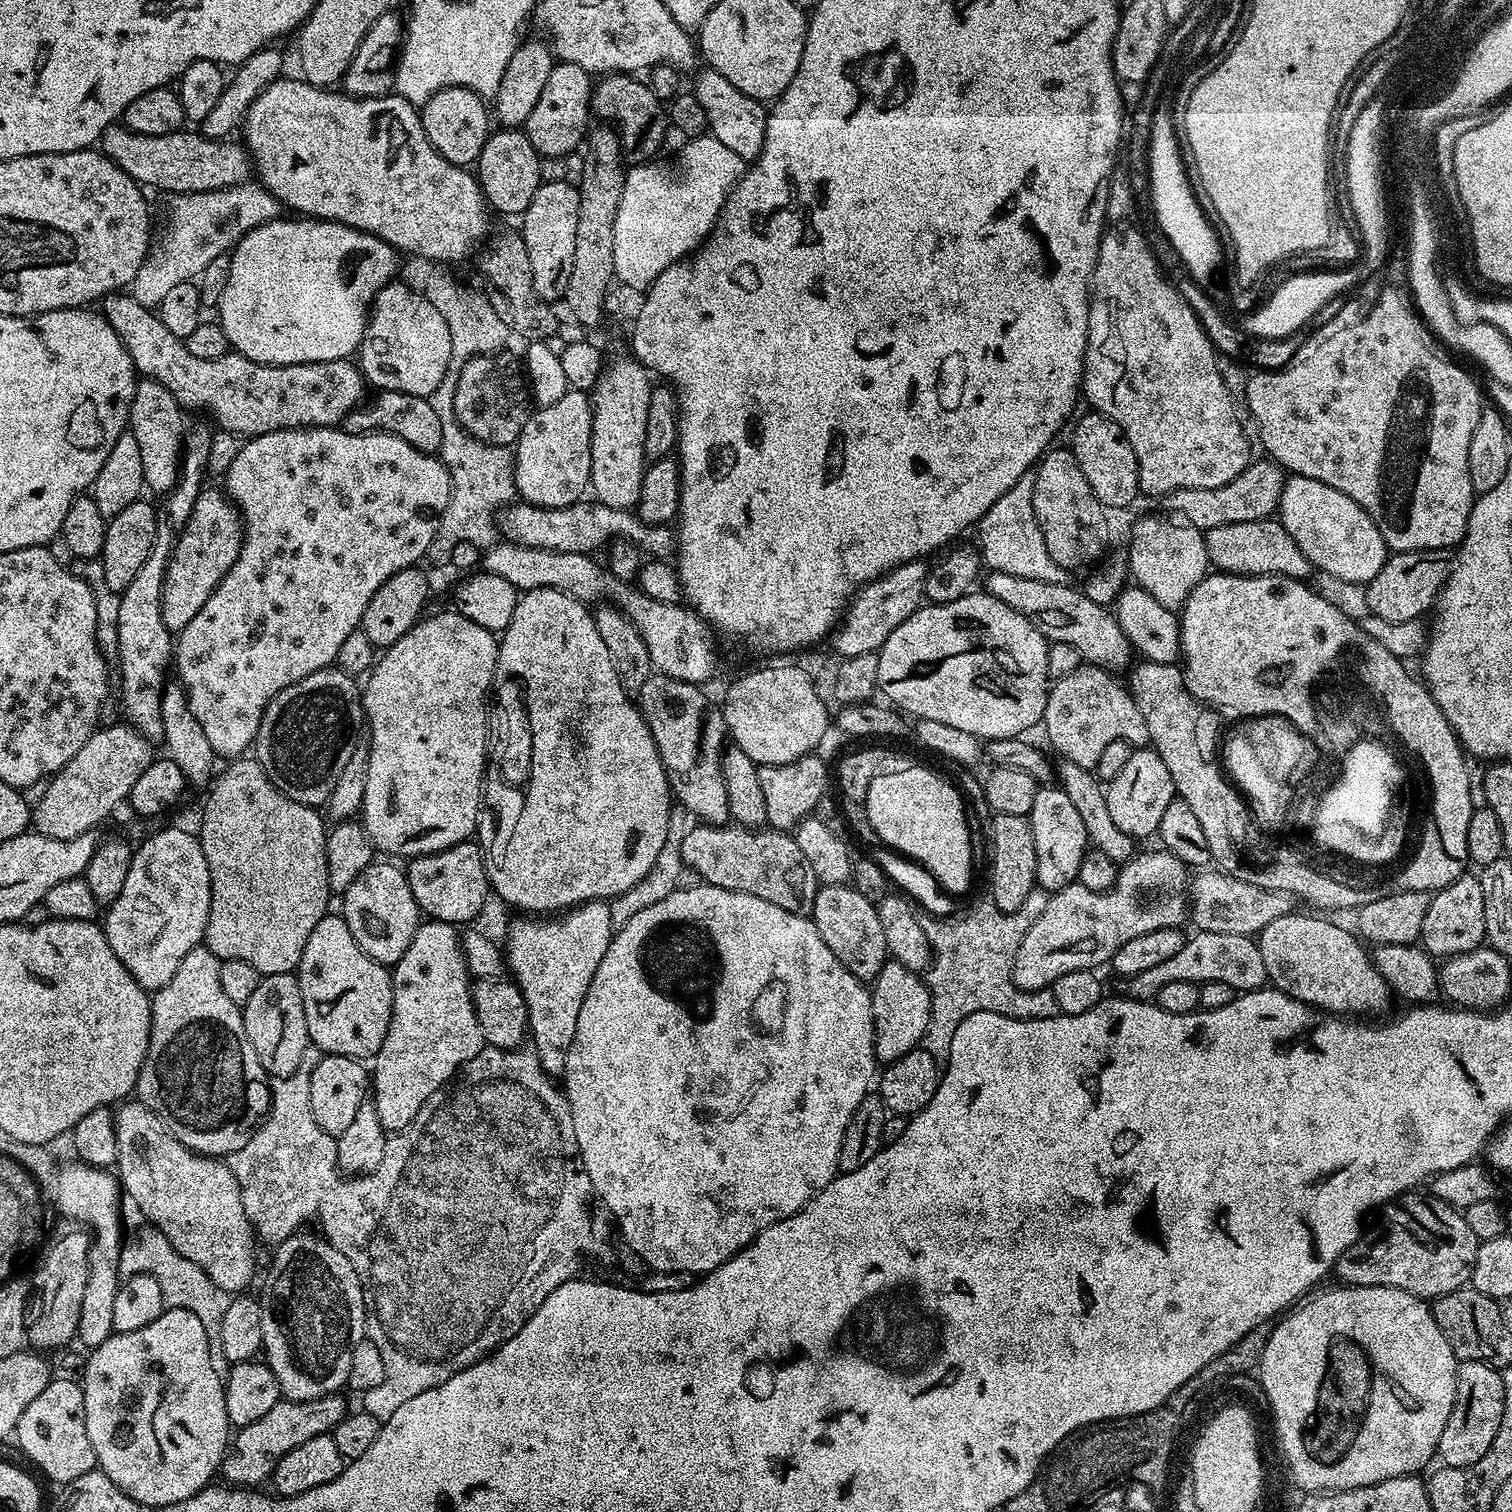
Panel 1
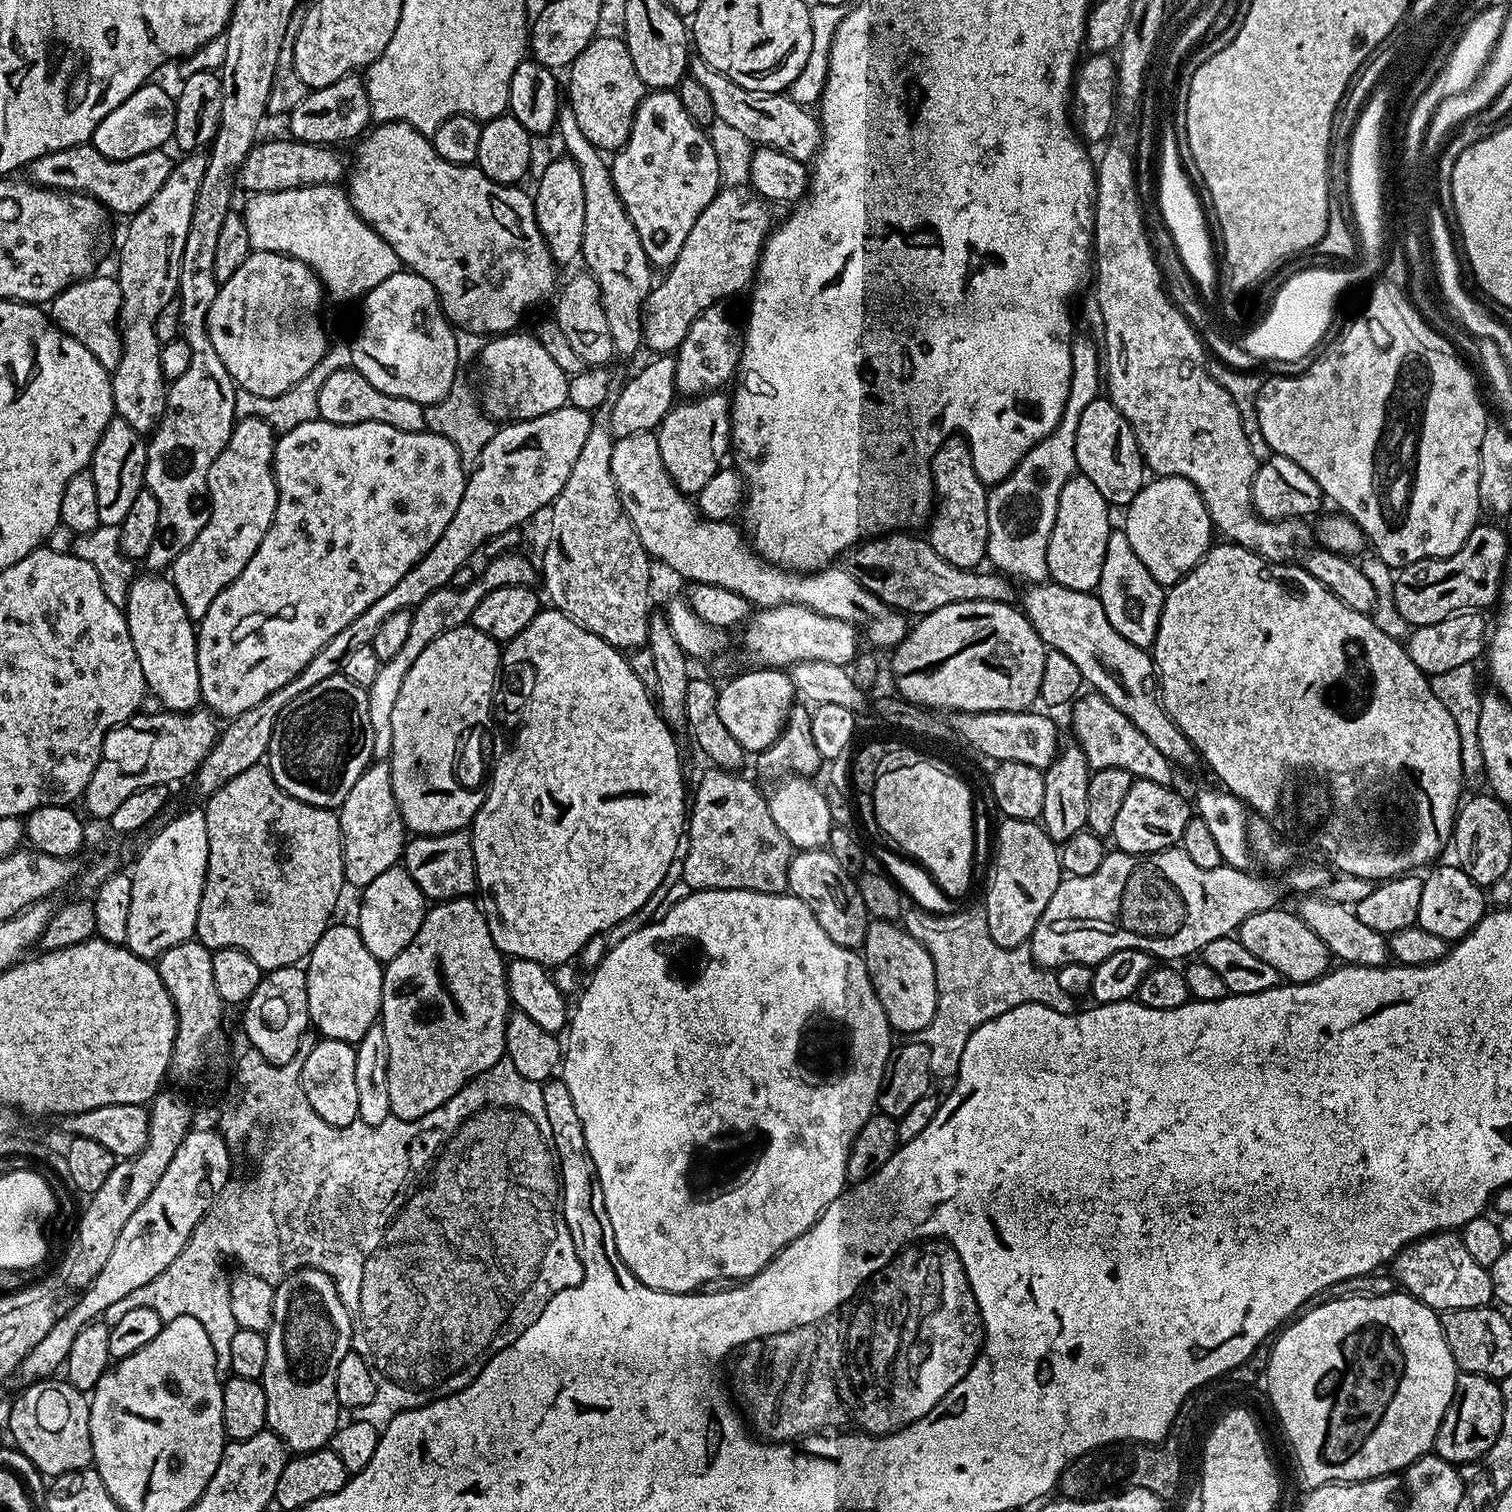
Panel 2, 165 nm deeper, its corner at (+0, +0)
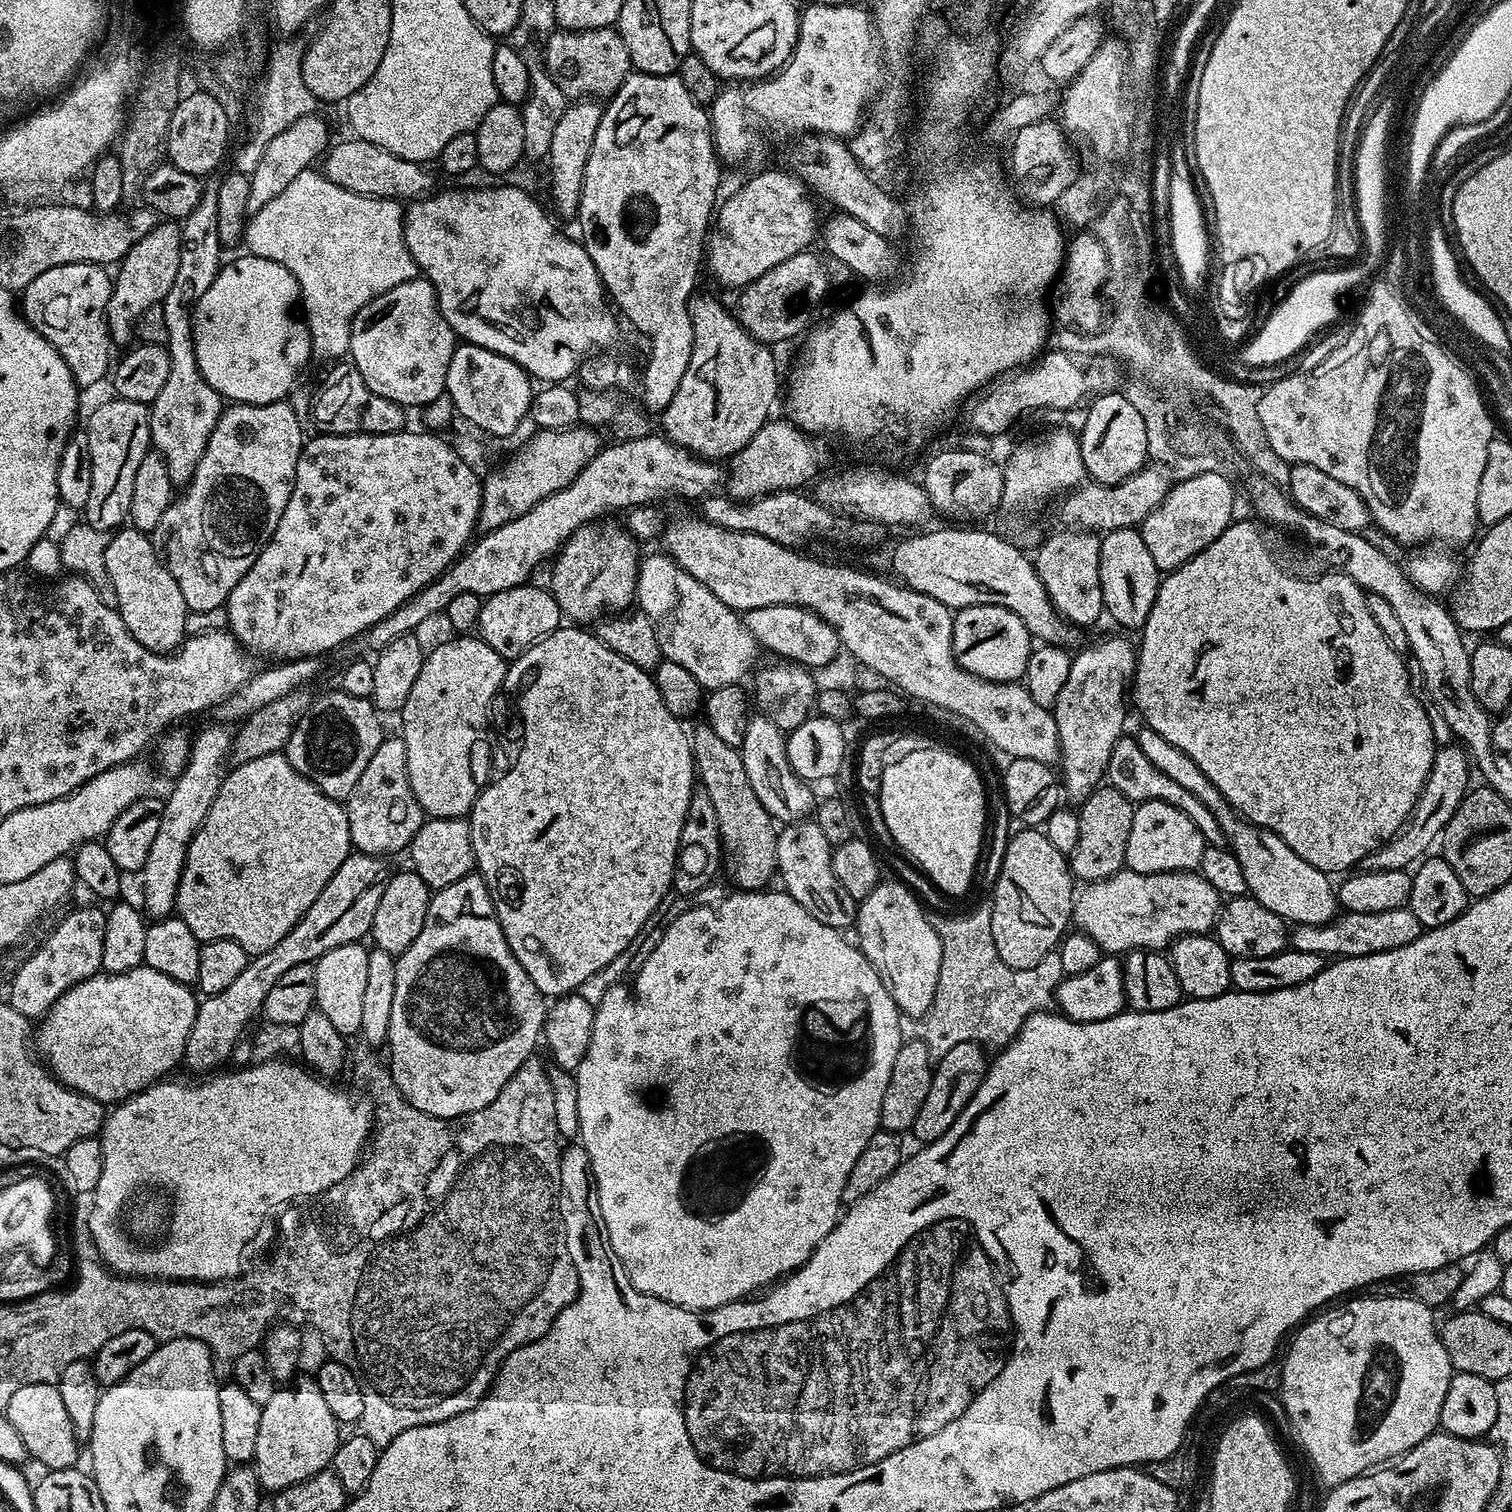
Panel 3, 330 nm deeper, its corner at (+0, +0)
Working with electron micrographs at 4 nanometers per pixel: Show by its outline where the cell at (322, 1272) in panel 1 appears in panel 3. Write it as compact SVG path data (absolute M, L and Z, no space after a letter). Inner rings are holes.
M293 1379L277 1387L274 1398L260 1409L258 1418L258 1442L254 1442L251 1463L261 1489L275 1494L302 1482L314 1474L325 1471L331 1465L342 1439L341 1425L322 1399L315 1379Z

